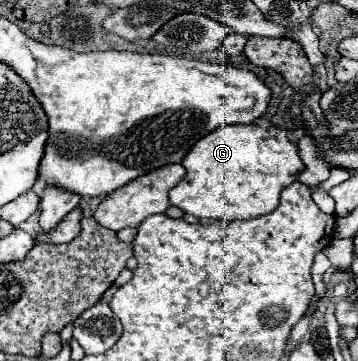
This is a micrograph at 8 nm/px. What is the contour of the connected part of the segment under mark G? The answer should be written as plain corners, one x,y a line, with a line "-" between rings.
224,125
202,137
190,153
184,157
186,167
184,179
172,187
168,199
174,207
184,213
206,217
206,219
252,219
266,215
278,207
278,197
292,181
298,179
304,163
298,157
298,147
290,143
286,131
280,127
260,127
260,125

